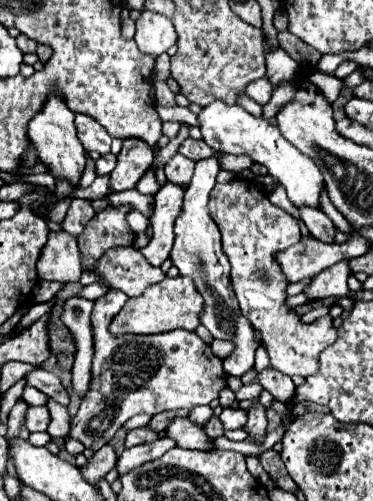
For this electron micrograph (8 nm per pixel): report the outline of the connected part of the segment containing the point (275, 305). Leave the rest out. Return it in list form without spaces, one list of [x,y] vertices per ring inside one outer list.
[[[234,178],[226,184],[216,183],[210,192],[210,216],[222,234],[224,254],[232,266],[230,282],[240,312],[250,320],[252,328],[260,332],[260,342],[270,356],[270,366],[286,376],[312,376],[320,368],[318,354],[336,340],[336,328],[332,328],[330,314],[304,324],[296,310],[284,304],[288,298],[288,280],[284,280],[276,264],[276,252],[290,248],[302,238],[298,220],[274,206],[266,192],[244,178]]]

